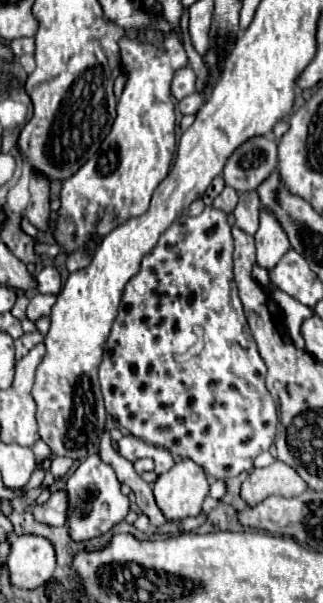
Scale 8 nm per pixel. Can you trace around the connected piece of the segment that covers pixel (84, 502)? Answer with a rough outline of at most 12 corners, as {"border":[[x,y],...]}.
{"border":[[86,457],[68,477],[68,535],[90,541],[128,515],[114,469]]}

